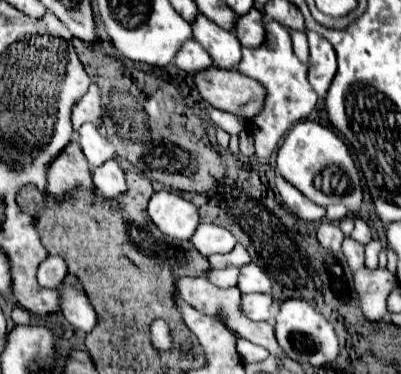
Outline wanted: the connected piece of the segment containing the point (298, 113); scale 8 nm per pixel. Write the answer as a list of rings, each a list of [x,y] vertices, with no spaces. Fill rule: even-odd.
[[[276,21],[266,23],[266,39],[260,49],[248,49],[242,47],[242,59],[240,65],[236,65],[236,71],[260,81],[266,89],[264,97],[264,109],[250,121],[250,133],[254,137],[254,151],[258,159],[268,159],[274,149],[280,143],[280,137],[286,135],[298,121],[306,119],[312,109],[316,107],[316,93],[312,91],[308,77],[306,77],[306,65],[298,61],[298,57],[292,51],[292,39],[290,33]]]

